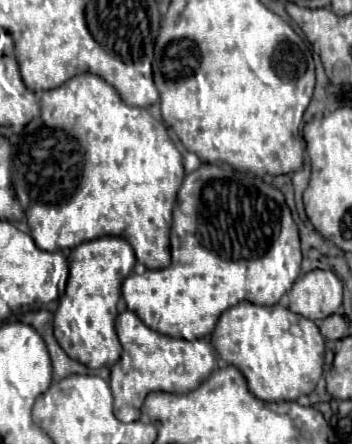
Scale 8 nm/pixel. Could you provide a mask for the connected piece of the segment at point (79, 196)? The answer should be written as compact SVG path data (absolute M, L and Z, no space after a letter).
M81 73L81 75L75 75L71 77L69 81L65 81L61 87L55 87L55 89L49 89L43 93L41 97L41 119L47 127L55 129L63 129L65 133L69 133L69 136L74 139L81 146L83 151L82 164L82 176L77 192L69 201L21 201L21 205L25 207L25 215L27 215L27 223L29 223L29 229L31 229L31 237L35 241L35 245L43 251L57 251L57 249L65 249L65 247L77 247L81 241L91 241L91 239L97 239L97 237L103 237L103 235L113 235L113 237L121 237L125 241L129 241L129 245L133 247L135 255L137 255L137 261L143 263L147 269L163 269L171 263L171 251L169 251L169 229L171 229L171 211L173 211L173 205L175 205L175 197L177 197L177 191L183 183L183 177L185 177L185 171L183 171L183 161L181 161L181 153L179 149L175 147L175 143L171 141L165 125L161 121L157 121L147 109L143 107L129 107L121 101L119 93L101 77L93 75L93 73Z

